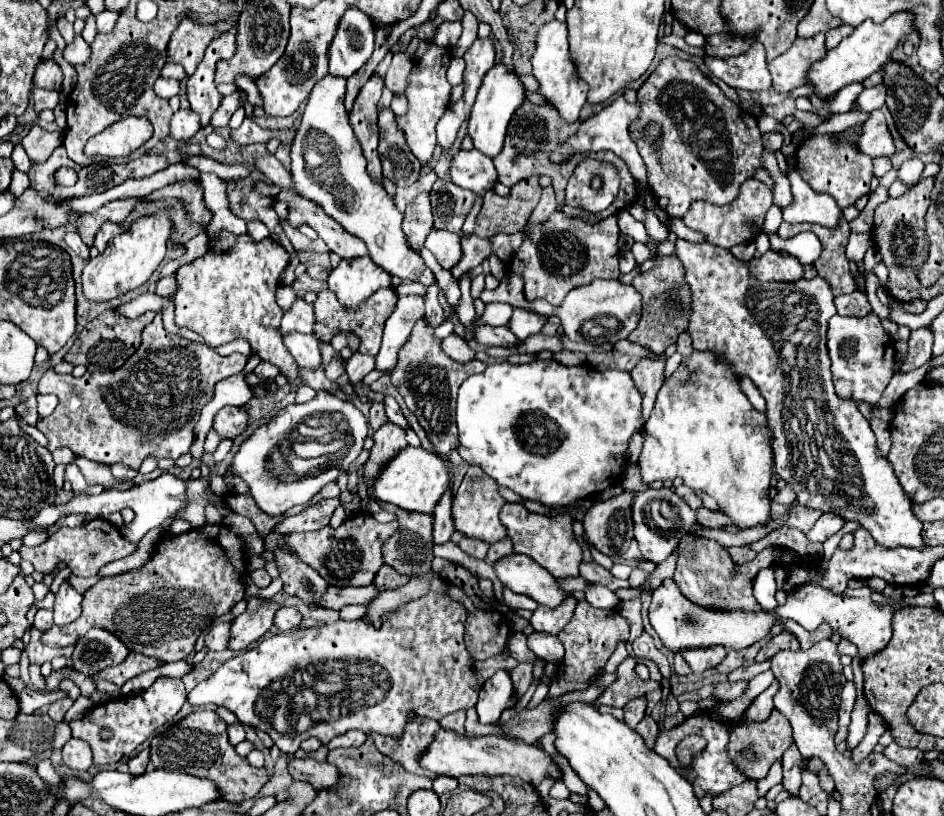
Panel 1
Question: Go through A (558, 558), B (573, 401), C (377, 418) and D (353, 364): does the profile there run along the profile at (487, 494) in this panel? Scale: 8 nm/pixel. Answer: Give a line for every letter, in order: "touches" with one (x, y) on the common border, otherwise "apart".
A: touches (500, 521)
B: touches (485, 473)
C: apart
D: apart

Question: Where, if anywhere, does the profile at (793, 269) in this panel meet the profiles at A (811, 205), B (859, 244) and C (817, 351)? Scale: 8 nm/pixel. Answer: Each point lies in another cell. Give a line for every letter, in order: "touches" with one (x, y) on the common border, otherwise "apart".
A: apart
B: apart
C: touches (769, 280)

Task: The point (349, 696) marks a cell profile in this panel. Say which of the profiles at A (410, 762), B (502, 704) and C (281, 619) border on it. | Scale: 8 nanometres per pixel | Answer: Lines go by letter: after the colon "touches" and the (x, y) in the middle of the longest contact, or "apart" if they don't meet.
A: touches (404, 727)
B: touches (487, 679)
C: touches (289, 631)

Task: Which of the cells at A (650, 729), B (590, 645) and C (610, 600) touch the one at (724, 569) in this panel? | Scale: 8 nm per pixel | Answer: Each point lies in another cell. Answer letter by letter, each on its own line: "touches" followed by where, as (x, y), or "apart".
A: apart
B: apart
C: apart

